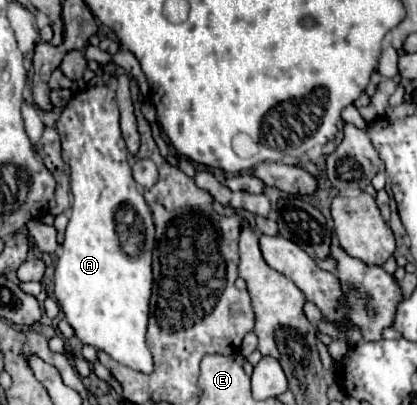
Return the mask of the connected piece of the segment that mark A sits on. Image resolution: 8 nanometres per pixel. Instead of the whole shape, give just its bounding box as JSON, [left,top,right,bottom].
[54,85,154,373]

